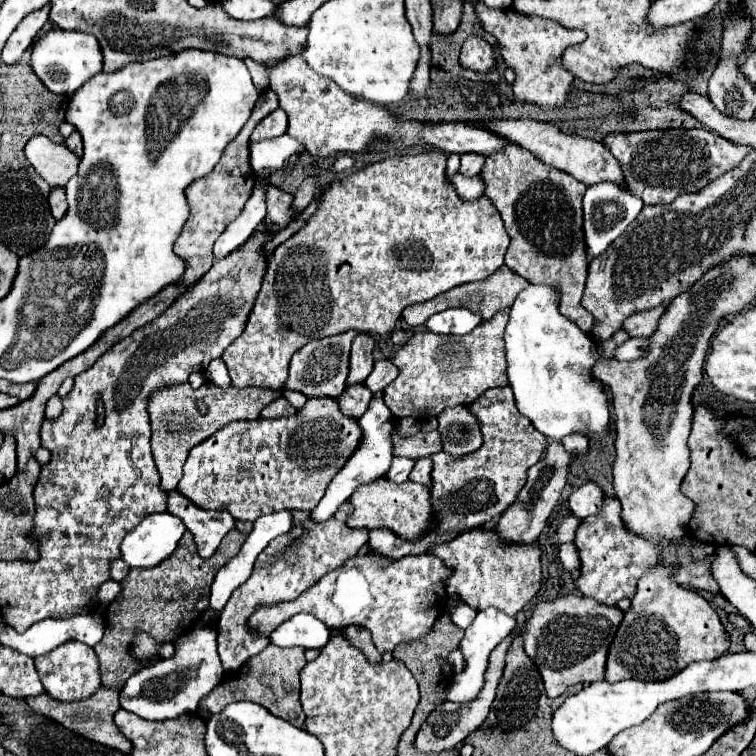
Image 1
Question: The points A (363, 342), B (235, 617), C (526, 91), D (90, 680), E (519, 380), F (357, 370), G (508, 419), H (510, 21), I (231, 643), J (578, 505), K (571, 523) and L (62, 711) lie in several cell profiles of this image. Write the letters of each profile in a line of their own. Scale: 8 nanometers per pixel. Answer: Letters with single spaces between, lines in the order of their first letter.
A F
B I
C H
D
E
G
J
K
L

